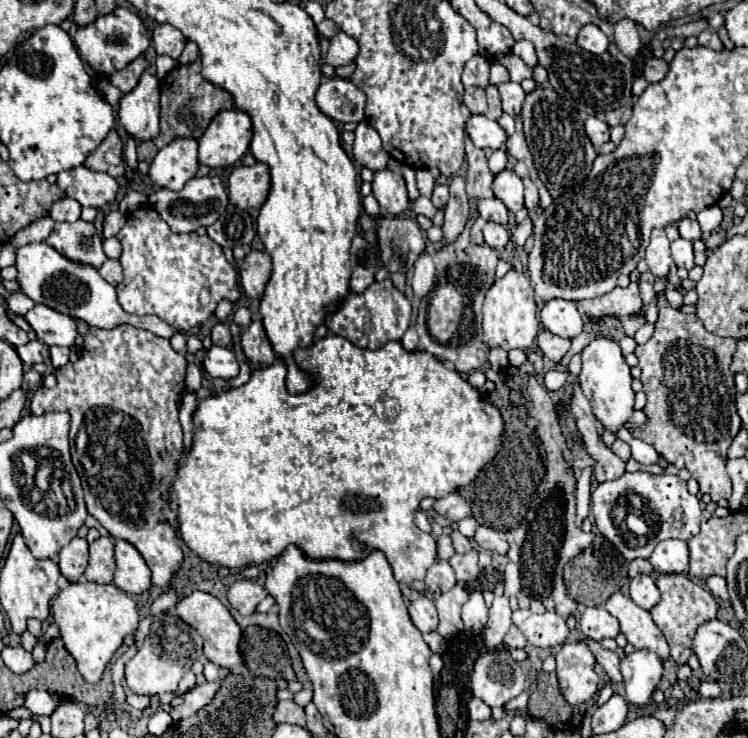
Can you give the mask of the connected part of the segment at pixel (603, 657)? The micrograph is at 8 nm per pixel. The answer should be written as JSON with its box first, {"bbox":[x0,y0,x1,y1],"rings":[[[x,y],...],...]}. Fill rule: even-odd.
{"bbox":[584,637,622,683],"rings":[[[584,637],[584,643],[590,647],[592,655],[596,657],[596,663],[600,663],[604,667],[604,671],[608,673],[610,681],[612,683],[620,683],[622,677],[620,677],[620,669],[618,669],[618,661],[622,657],[622,651],[606,651],[600,641],[594,641],[590,637]]]}

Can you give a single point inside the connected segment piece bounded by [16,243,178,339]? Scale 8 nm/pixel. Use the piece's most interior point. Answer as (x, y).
(46, 277)

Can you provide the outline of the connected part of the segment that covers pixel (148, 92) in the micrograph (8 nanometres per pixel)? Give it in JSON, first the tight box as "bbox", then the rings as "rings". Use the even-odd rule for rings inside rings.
{"bbox":[120,71,160,141],"rings":[[[144,71],[138,85],[120,101],[120,125],[136,141],[148,141],[158,135],[158,109],[160,81]]]}

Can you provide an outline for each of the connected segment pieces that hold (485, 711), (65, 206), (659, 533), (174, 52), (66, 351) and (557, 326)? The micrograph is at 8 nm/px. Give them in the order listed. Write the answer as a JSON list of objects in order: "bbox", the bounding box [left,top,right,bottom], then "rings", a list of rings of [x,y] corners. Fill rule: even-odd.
[{"bbox":[468,697,492,721],"rings":[[[472,697],[470,703],[468,703],[468,715],[470,715],[470,719],[484,721],[484,719],[490,719],[492,717],[492,711],[490,711],[490,707],[482,699]]]},{"bbox":[50,197,80,221],"rings":[[[64,197],[52,205],[50,217],[54,221],[76,221],[80,219],[80,203],[70,197]]]},{"bbox":[594,471,702,559],"rings":[[[644,471],[624,473],[614,481],[600,483],[594,489],[594,521],[598,531],[628,559],[650,559],[654,547],[664,539],[688,541],[700,533],[702,507],[700,501],[688,493],[686,481],[678,475],[652,475]],[[634,513],[648,525],[648,535],[638,537],[626,527],[626,515]]]},{"bbox":[152,23,186,59],"rings":[[[162,23],[162,25],[154,27],[152,43],[154,43],[154,49],[158,55],[170,55],[172,59],[178,59],[186,45],[186,39],[176,27]]]},{"bbox":[50,347,70,367],"rings":[[[50,347],[50,357],[52,357],[52,365],[64,367],[68,363],[68,355],[70,355],[70,347]]]},{"bbox":[540,299,584,339],"rings":[[[564,299],[546,301],[540,311],[540,321],[550,333],[564,339],[574,339],[584,329],[584,319],[578,313],[576,303]]]}]

